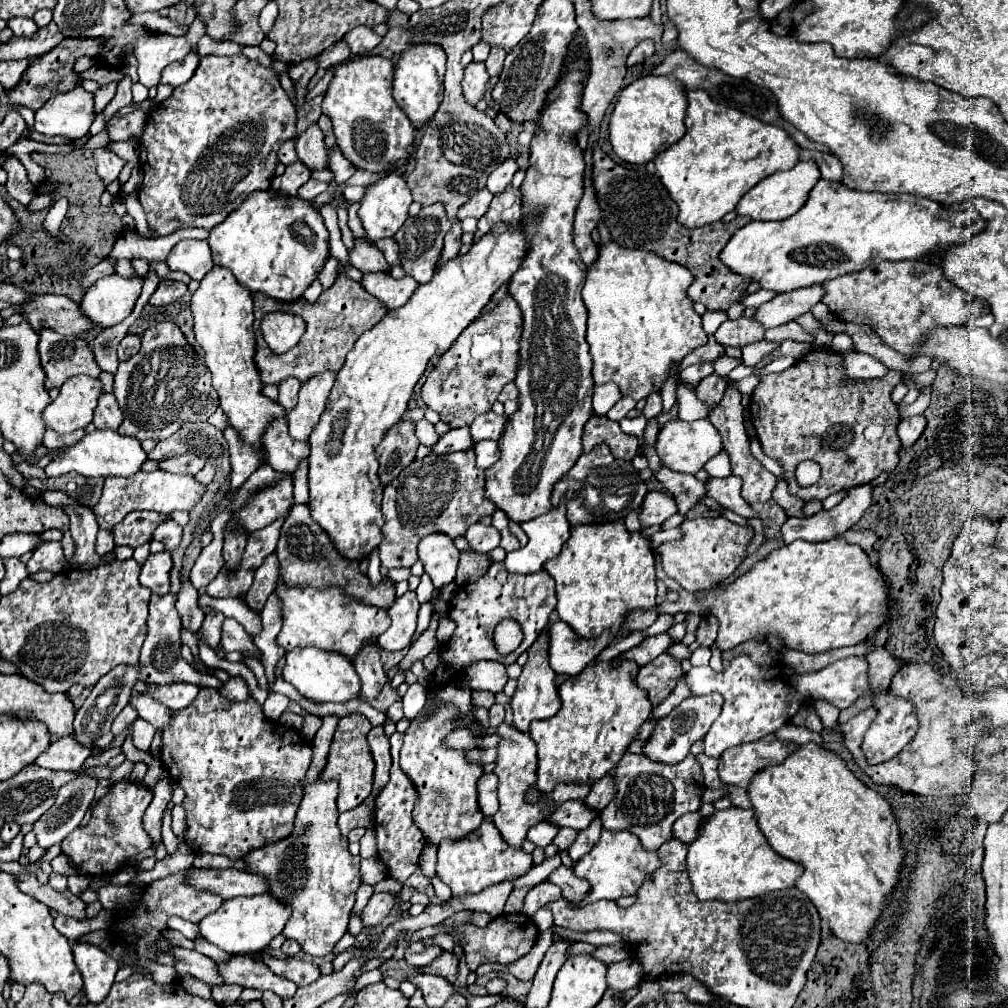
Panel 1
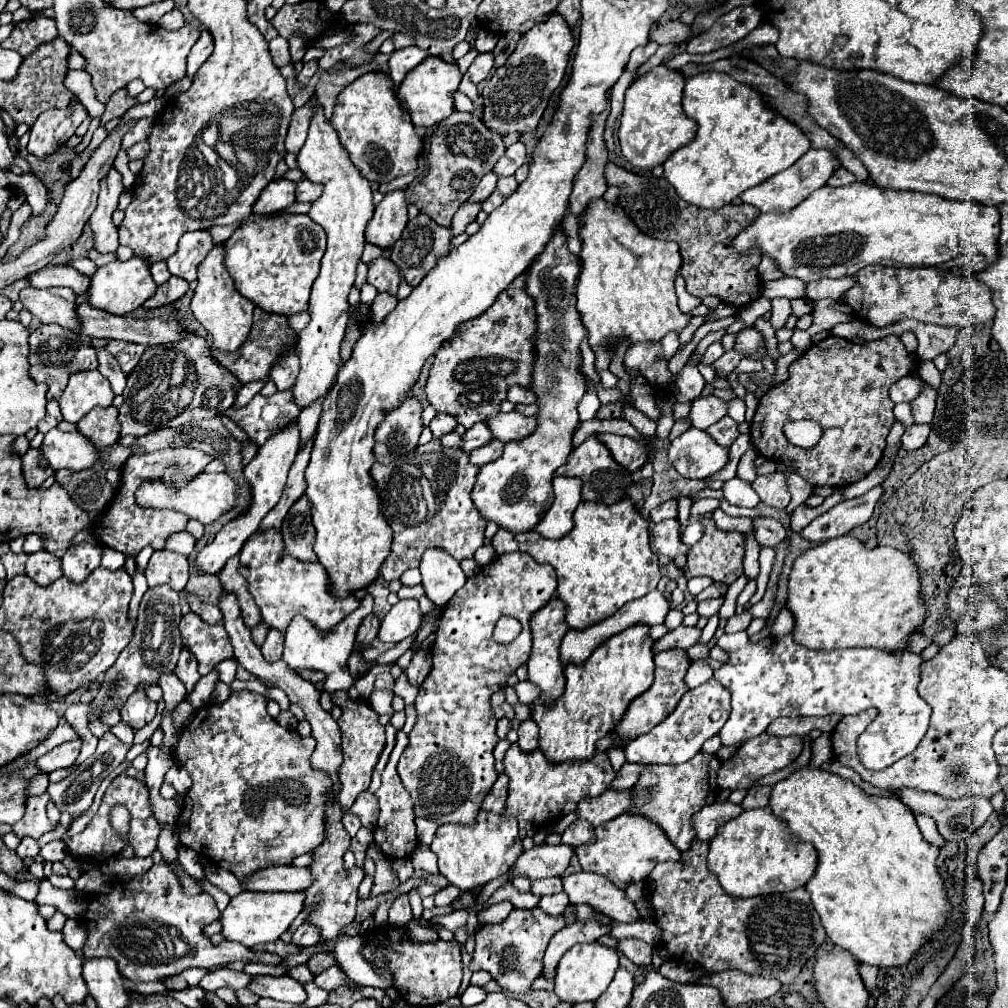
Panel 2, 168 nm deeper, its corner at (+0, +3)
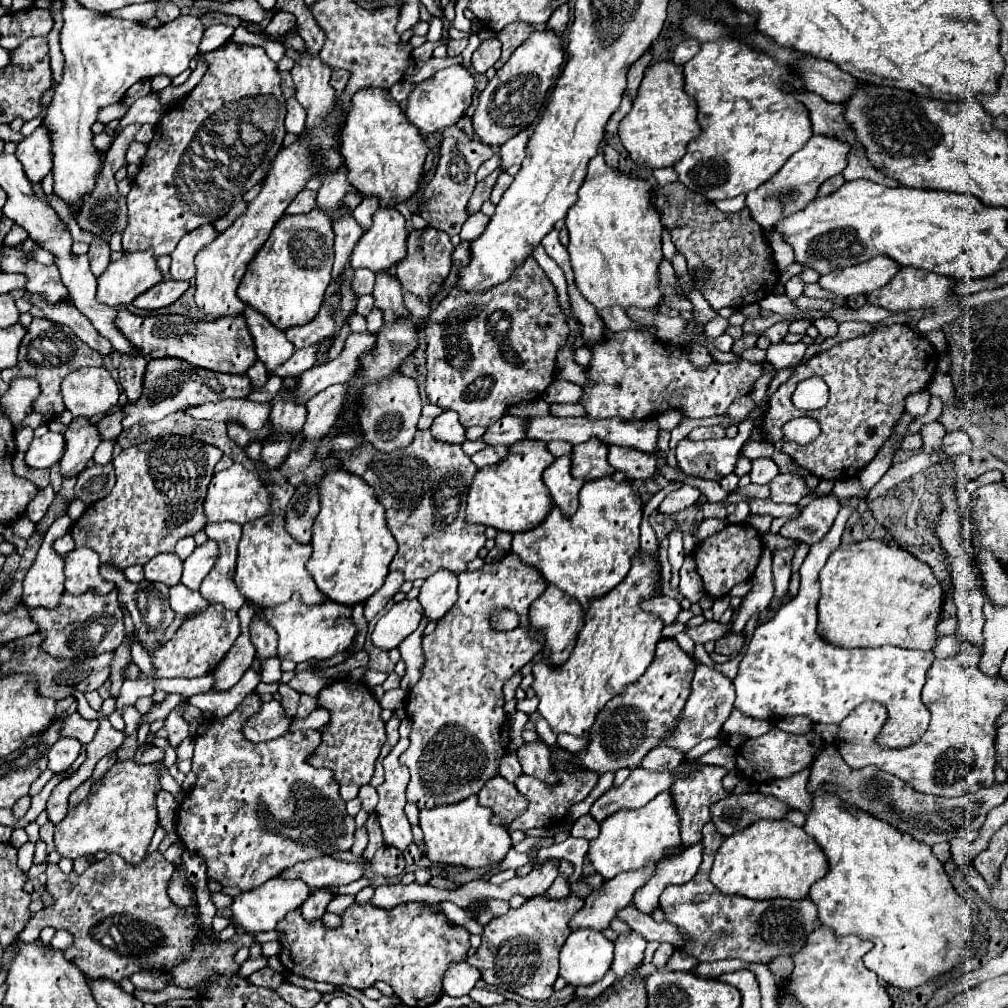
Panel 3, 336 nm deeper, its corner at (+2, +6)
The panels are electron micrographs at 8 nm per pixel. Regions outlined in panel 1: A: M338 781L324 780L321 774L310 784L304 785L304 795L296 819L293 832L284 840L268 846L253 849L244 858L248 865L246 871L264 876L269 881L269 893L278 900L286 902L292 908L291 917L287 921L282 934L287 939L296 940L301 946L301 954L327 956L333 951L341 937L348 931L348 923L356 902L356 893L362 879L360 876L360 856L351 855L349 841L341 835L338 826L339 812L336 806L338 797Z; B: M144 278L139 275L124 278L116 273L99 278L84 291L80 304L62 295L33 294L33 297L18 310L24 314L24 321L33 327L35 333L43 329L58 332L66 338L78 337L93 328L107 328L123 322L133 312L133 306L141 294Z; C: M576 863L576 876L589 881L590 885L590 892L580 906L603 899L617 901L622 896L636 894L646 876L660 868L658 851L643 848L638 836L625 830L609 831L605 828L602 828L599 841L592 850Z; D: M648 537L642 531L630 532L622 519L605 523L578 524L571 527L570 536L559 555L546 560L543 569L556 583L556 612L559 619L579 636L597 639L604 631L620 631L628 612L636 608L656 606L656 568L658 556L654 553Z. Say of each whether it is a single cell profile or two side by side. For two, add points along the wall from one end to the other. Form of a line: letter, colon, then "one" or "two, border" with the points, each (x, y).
A: one
B: two, border (80, 304), (80, 310), (96, 325)
C: one
D: one

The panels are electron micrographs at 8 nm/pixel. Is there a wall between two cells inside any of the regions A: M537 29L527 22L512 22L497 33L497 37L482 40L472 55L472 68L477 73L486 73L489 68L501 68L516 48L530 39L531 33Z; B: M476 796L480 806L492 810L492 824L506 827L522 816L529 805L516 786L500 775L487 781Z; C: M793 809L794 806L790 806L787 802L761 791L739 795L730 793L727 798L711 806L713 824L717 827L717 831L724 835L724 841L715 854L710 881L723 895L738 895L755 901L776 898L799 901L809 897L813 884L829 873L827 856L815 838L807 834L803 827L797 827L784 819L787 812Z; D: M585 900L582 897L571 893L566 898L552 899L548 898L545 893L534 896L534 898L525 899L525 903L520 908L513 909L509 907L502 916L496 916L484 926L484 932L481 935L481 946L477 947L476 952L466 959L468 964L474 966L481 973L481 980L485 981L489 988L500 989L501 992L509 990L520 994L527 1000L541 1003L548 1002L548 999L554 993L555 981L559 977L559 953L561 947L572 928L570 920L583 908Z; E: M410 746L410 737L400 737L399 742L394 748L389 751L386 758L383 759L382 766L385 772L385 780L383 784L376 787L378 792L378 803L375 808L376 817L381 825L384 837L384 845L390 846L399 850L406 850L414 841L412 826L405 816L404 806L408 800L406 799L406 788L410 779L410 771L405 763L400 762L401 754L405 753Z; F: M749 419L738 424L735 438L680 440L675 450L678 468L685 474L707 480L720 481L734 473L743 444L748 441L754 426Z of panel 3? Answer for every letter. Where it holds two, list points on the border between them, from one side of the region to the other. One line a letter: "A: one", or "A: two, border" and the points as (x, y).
A: two, border (498, 36), (501, 52), (494, 65)
B: one
C: two, border (783, 819), (761, 818), (744, 829), (724, 837)
D: one
E: one
F: one

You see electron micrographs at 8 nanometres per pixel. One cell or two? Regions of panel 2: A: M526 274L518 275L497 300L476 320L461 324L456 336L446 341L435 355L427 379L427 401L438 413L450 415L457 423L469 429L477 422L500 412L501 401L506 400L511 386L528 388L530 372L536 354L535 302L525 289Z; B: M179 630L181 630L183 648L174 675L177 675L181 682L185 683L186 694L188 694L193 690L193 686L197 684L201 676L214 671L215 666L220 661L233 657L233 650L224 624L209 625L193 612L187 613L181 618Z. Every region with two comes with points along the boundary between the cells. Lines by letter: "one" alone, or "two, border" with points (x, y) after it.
A: one
B: two, border (183, 647), (187, 647), (193, 655), (198, 672), (201, 675)

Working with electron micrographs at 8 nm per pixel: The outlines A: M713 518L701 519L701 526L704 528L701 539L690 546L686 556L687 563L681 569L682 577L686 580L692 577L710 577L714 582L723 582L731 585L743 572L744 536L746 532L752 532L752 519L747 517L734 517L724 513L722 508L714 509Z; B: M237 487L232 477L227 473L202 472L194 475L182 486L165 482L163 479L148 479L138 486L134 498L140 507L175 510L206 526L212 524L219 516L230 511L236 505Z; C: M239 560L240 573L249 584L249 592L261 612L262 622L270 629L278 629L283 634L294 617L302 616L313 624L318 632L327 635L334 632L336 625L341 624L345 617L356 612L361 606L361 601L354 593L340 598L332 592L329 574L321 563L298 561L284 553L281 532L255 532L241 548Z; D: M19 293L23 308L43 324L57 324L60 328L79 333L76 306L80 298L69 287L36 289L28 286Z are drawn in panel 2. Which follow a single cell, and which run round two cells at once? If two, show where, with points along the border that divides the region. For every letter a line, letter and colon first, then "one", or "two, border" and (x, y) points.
A: two, border (713, 518), (714, 523), (719, 528), (738, 531), (742, 534)
B: one
C: one
D: one

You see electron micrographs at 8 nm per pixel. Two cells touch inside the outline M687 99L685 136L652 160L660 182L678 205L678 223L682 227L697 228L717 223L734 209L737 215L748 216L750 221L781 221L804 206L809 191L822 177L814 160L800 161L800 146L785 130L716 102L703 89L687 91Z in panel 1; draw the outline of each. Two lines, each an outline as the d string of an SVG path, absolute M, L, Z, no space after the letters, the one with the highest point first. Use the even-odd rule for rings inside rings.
M706 90L687 91L687 99L685 136L652 161L660 182L678 205L678 223L682 227L697 228L722 221L727 212L732 212L736 208L742 196L767 176L791 170L800 161L800 146L785 130L716 102Z
M814 160L799 161L791 168L767 176L753 189L742 196L737 203L737 215L748 216L750 221L781 221L790 218L807 202L809 191L822 179L820 170Z

